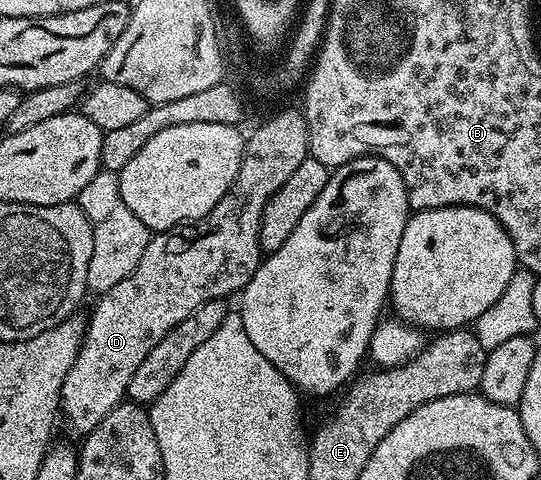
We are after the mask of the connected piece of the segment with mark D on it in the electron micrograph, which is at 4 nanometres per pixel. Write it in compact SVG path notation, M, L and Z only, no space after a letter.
M281 110L273 114L262 126L253 130L253 135L245 138L245 151L241 157L241 167L223 200L207 212L207 216L196 218L193 222L182 222L179 226L173 226L169 230L154 233L149 239L147 248L143 248L143 256L139 256L139 264L115 288L111 288L106 294L96 299L97 307L93 315L88 315L85 328L85 338L81 341L79 354L75 356L75 364L71 364L71 372L67 372L67 380L63 380L61 389L60 413L69 421L73 430L78 430L81 436L91 433L126 397L131 376L135 376L135 368L143 364L147 352L171 332L195 308L207 304L216 298L228 299L228 294L236 295L244 290L255 272L261 267L263 251L259 244L259 224L263 220L263 210L267 208L267 202L287 179L295 173L295 168L303 164L309 153L309 129L305 123L304 113L297 110Z

